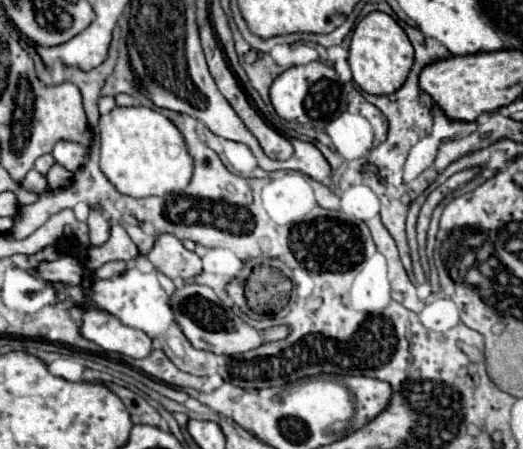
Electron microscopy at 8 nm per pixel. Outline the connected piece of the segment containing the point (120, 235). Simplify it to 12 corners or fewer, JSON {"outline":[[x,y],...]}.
{"outline":[[113,223],[111,237],[89,249],[87,269],[137,257],[127,231]]}

